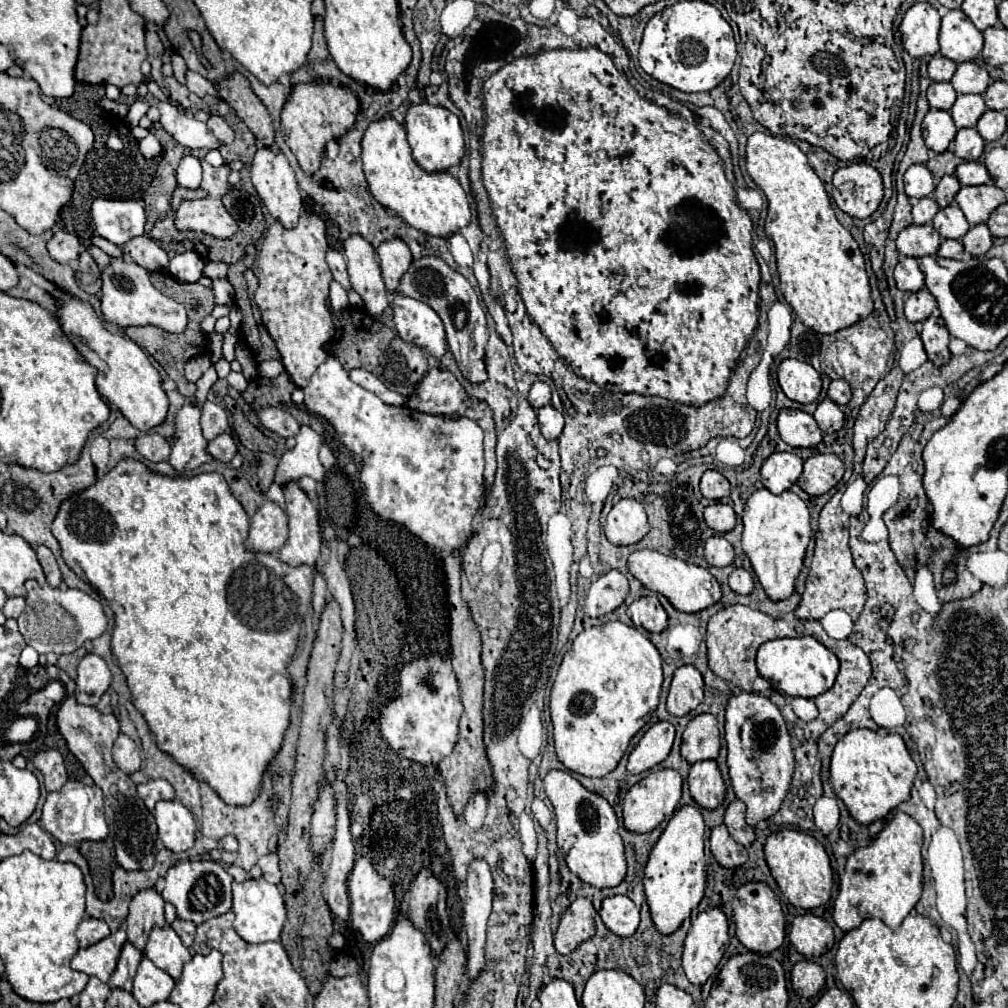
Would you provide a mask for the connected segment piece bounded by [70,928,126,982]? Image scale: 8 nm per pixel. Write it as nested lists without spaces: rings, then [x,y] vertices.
[[[120,928],[108,938],[88,948],[80,948],[70,962],[70,968],[84,972],[88,976],[96,976],[102,982],[108,982],[112,972],[116,970],[116,960],[120,956],[120,948],[124,942],[126,942],[126,932]]]

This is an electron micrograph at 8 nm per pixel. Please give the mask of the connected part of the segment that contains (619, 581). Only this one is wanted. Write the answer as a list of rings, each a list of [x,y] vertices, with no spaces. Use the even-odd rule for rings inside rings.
[[[610,570],[608,574],[592,582],[584,598],[584,612],[590,618],[600,618],[604,614],[610,614],[620,604],[624,604],[629,591],[628,578],[618,570]]]

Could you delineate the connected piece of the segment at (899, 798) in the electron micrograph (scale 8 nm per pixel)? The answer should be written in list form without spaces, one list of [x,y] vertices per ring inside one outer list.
[[[868,728],[842,736],[832,752],[830,786],[846,804],[858,824],[872,824],[884,818],[892,808],[910,798],[910,788],[916,778],[916,764],[900,734],[874,732]]]

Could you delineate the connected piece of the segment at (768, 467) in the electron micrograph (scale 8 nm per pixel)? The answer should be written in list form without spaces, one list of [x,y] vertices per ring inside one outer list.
[[[774,452],[766,458],[760,472],[760,482],[772,494],[790,490],[802,474],[802,460],[792,452]]]

